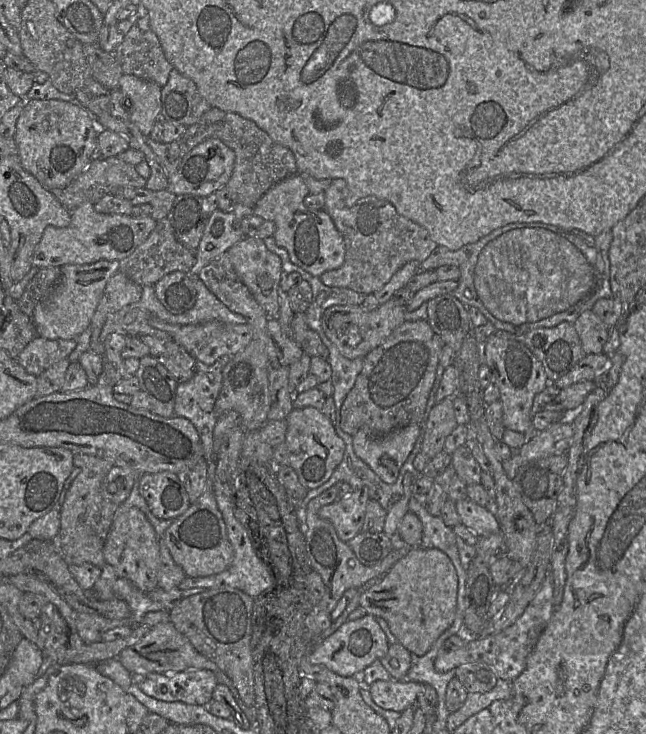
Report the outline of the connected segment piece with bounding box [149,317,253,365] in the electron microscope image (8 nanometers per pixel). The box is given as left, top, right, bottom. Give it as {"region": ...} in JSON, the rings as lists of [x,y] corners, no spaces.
{"region":[[[151,317],[149,324],[168,333],[171,339],[181,345],[197,362],[206,365],[215,363],[222,356],[233,356],[242,351],[252,340],[253,328],[248,324],[229,324],[221,321],[211,321],[197,325],[172,325]]]}

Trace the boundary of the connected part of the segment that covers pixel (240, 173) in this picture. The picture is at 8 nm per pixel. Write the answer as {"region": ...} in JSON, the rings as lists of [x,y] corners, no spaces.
{"region":[[[211,107],[198,122],[187,127],[185,133],[171,143],[156,142],[150,136],[146,142],[158,158],[167,178],[176,173],[183,157],[207,139],[219,139],[235,153],[232,175],[226,189],[235,204],[254,208],[258,200],[275,184],[298,173],[296,159],[292,151],[274,142],[253,121],[238,114]]]}

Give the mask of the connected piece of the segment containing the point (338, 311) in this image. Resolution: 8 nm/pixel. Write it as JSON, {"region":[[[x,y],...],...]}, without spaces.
{"region":[[[390,298],[374,310],[362,305],[335,305],[323,313],[323,329],[339,352],[348,359],[365,357],[371,350],[379,346],[392,331],[405,320],[406,307]]]}

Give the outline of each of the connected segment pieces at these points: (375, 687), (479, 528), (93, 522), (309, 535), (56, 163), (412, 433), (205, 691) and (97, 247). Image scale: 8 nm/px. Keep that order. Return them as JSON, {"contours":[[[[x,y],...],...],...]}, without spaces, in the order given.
{"contours":[[[[379,680],[369,686],[373,701],[381,708],[403,712],[416,705],[422,683],[409,680]]],[[[466,498],[456,501],[456,510],[461,524],[473,531],[478,537],[501,532],[494,508],[481,506]]],[[[79,453],[74,454],[73,465],[81,472],[66,493],[61,505],[60,529],[51,542],[68,565],[92,564],[102,568],[106,564],[103,547],[118,505],[102,497],[101,484],[114,465],[102,458]]],[[[336,483],[320,496],[311,500],[304,509],[302,509],[304,535],[306,540],[306,551],[310,560],[310,566],[317,572],[326,585],[326,593],[322,600],[317,604],[317,610],[323,610],[331,614],[337,603],[350,588],[361,588],[369,580],[385,574],[401,558],[403,558],[411,549],[406,545],[398,534],[394,534],[391,539],[393,550],[379,564],[374,566],[363,565],[355,556],[347,543],[343,542],[333,525],[318,515],[319,509],[325,505],[331,504],[339,498],[339,491],[342,483]]],[[[25,100],[17,122],[14,140],[21,166],[45,188],[64,188],[92,162],[100,128],[88,110],[75,102]]],[[[420,423],[388,434],[358,430],[352,436],[353,450],[384,482],[394,484],[420,435]]],[[[207,669],[133,673],[131,678],[132,683],[154,698],[192,705],[209,705],[213,701],[213,691],[218,684],[216,673]]],[[[84,202],[71,211],[71,221],[67,227],[47,226],[37,244],[32,265],[36,268],[63,267],[64,265],[92,264],[100,260],[120,261],[131,255],[156,227],[157,221],[151,216],[133,217],[122,214],[102,214],[95,210],[94,204]]]]}

